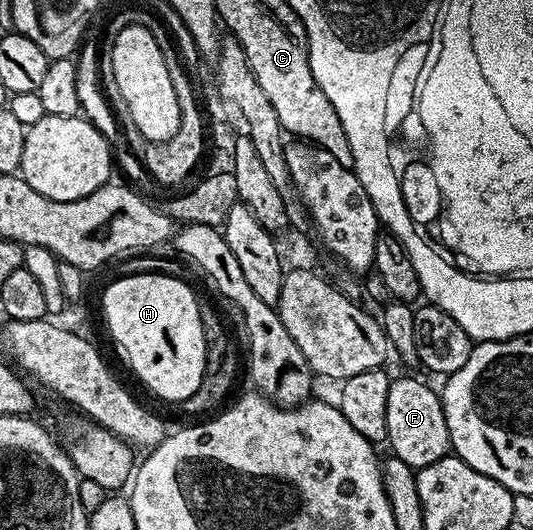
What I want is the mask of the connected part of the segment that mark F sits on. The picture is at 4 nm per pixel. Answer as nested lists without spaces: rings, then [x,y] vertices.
[[[395,377],[389,387],[389,403],[385,407],[387,420],[386,444],[397,459],[409,463],[413,470],[429,467],[437,459],[448,456],[451,449],[449,427],[445,423],[445,411],[440,394],[435,393],[423,381],[415,377]]]

